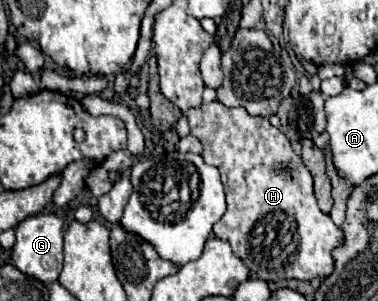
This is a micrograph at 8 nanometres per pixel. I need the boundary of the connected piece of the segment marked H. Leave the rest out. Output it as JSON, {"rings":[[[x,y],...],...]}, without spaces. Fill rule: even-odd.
{"rings":[[[218,100],[202,104],[198,110],[190,108],[186,116],[190,122],[190,132],[202,142],[202,158],[220,170],[226,190],[228,208],[214,224],[216,238],[226,240],[234,254],[248,266],[250,274],[266,282],[278,282],[286,278],[312,280],[330,276],[334,270],[332,250],[342,244],[344,234],[332,222],[332,218],[318,208],[312,176],[284,132],[274,128],[266,118],[250,116],[244,108],[228,108]]]}

